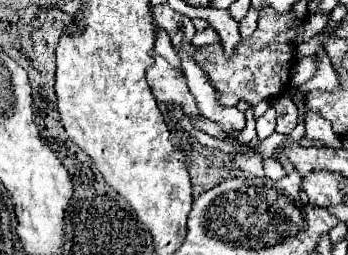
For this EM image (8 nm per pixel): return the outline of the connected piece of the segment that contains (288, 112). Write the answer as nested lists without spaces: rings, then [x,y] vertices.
[[[278,96],[274,98],[274,104],[272,104],[278,112],[278,126],[276,126],[276,132],[280,134],[290,134],[296,126],[296,120],[298,120],[298,110],[292,102],[290,96]]]

